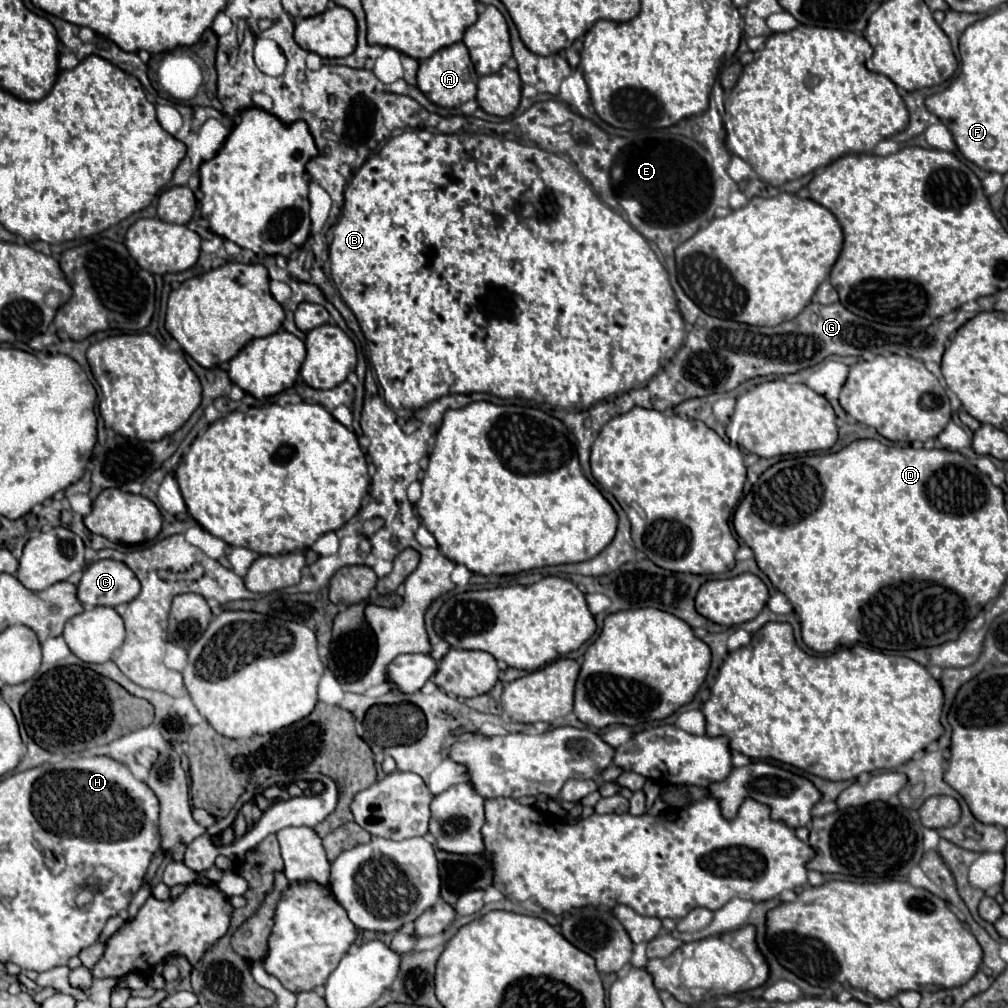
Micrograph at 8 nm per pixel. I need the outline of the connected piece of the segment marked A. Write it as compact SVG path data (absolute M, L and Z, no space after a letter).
M456 42L438 50L434 56L422 60L418 68L418 88L430 102L442 108L458 108L460 104L476 98L476 82L478 74L474 70L474 64L470 62L468 48L464 46L464 42Z

